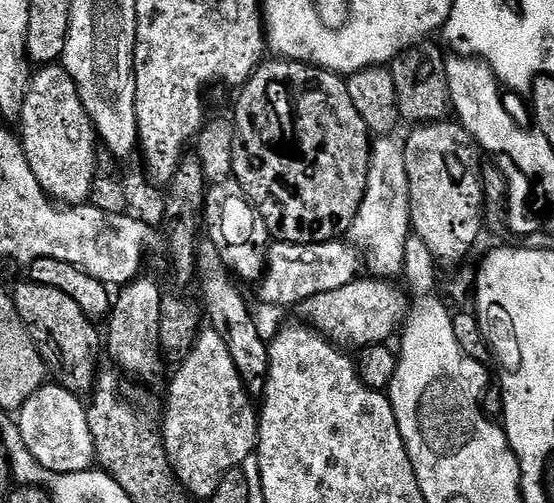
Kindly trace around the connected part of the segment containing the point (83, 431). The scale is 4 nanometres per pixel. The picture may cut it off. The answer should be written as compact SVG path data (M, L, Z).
M45 385L18 412L17 424L29 452L47 470L58 474L90 471L96 462L95 438L89 429L87 407L74 390Z

